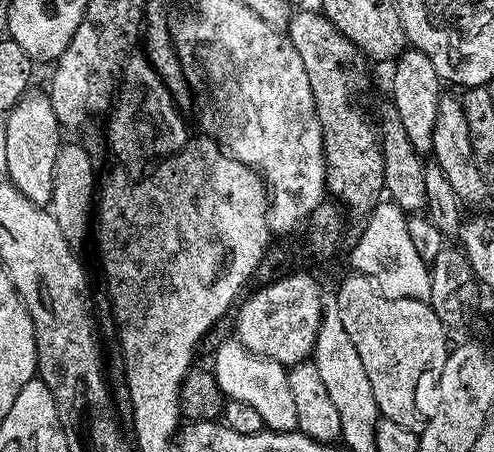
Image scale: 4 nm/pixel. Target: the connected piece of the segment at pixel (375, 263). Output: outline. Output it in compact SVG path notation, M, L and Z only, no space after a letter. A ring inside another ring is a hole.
M382 202L369 213L364 224L365 229L353 248L353 264L357 267L354 269L360 275L368 276L377 291L387 298L428 301L432 288L430 265L419 258L415 242L411 242L411 234L407 234L406 213L392 202Z

